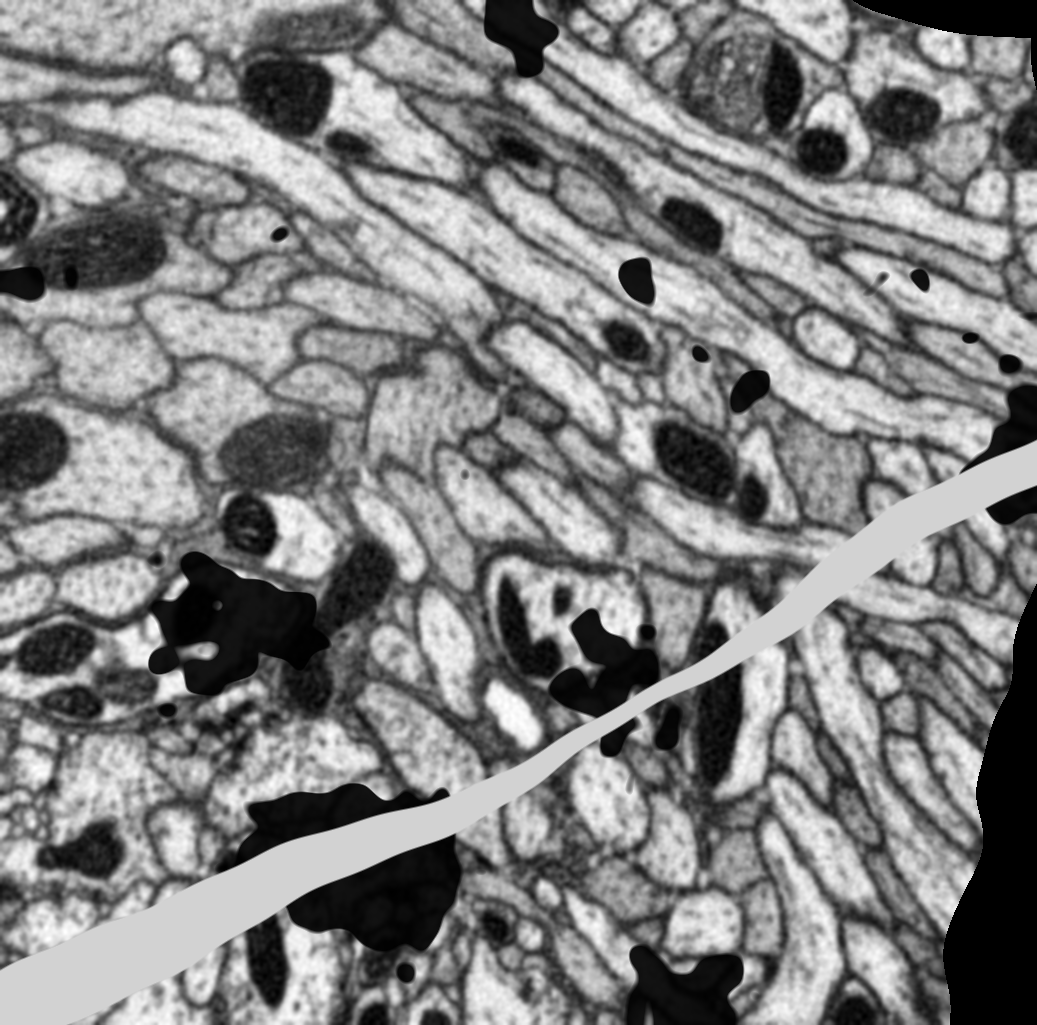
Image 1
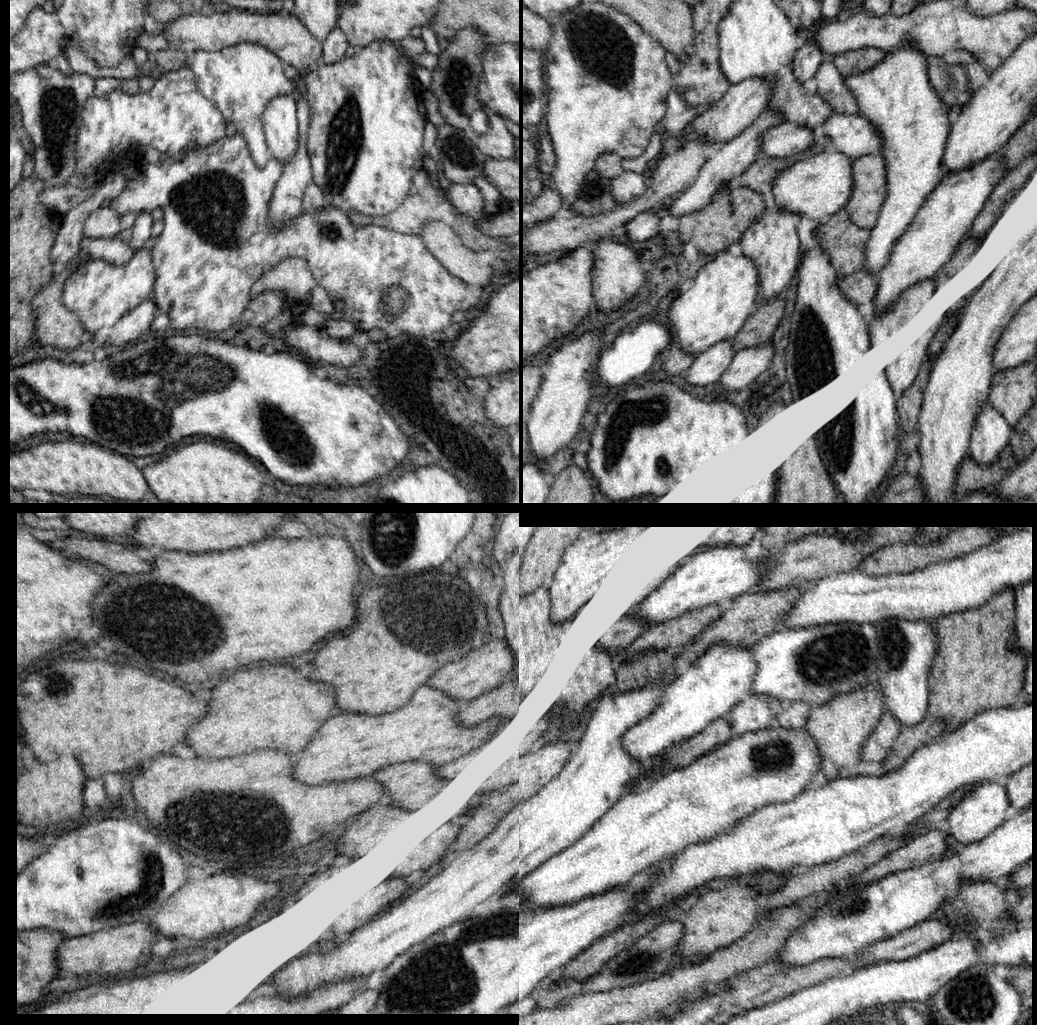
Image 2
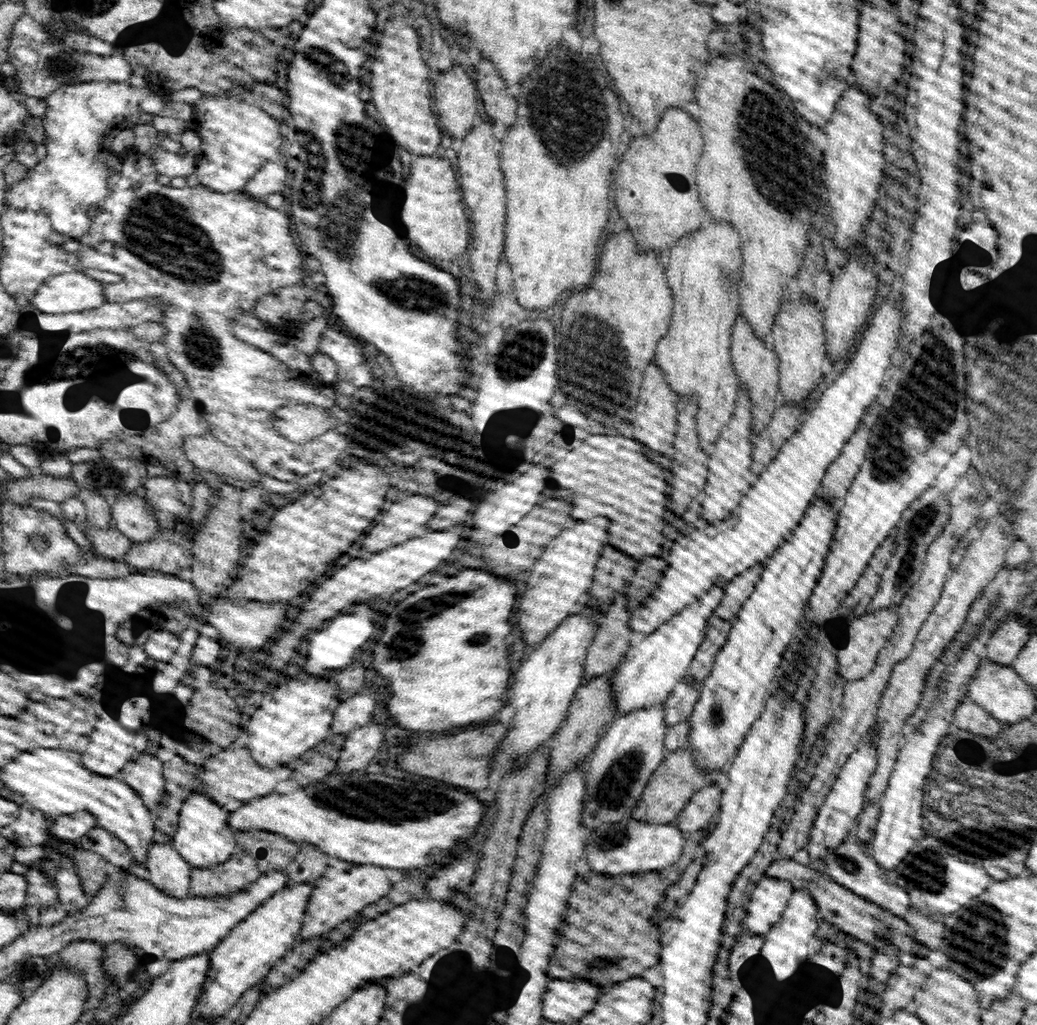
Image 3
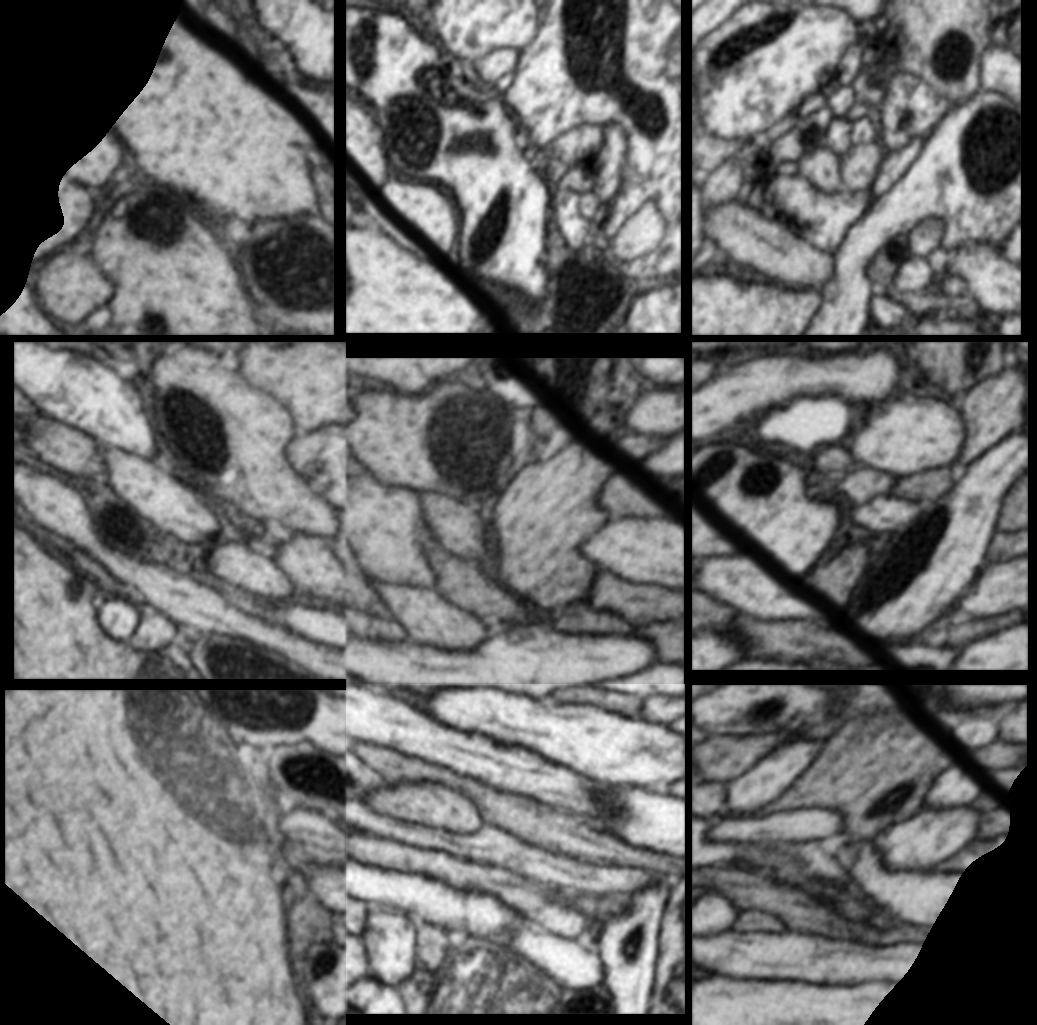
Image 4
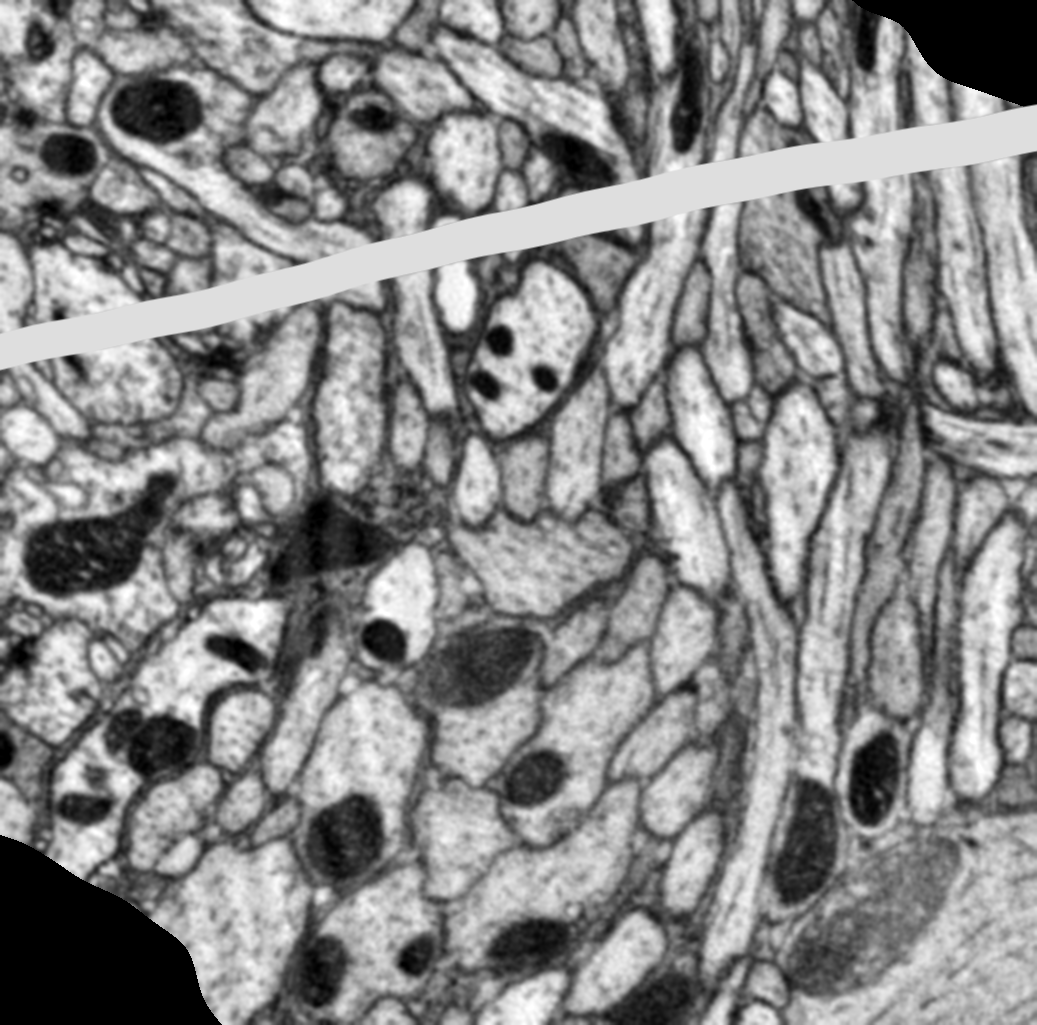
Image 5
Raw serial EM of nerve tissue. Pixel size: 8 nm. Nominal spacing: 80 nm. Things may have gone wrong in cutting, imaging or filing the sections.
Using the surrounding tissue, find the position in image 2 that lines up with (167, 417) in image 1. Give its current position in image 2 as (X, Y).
(320, 660)

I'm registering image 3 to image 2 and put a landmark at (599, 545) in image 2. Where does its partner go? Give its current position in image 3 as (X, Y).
(549, 573)

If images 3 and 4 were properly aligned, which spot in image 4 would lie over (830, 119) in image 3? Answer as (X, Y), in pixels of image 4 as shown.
(126, 447)

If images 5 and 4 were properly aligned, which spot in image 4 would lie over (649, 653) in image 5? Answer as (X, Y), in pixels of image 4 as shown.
(437, 593)

